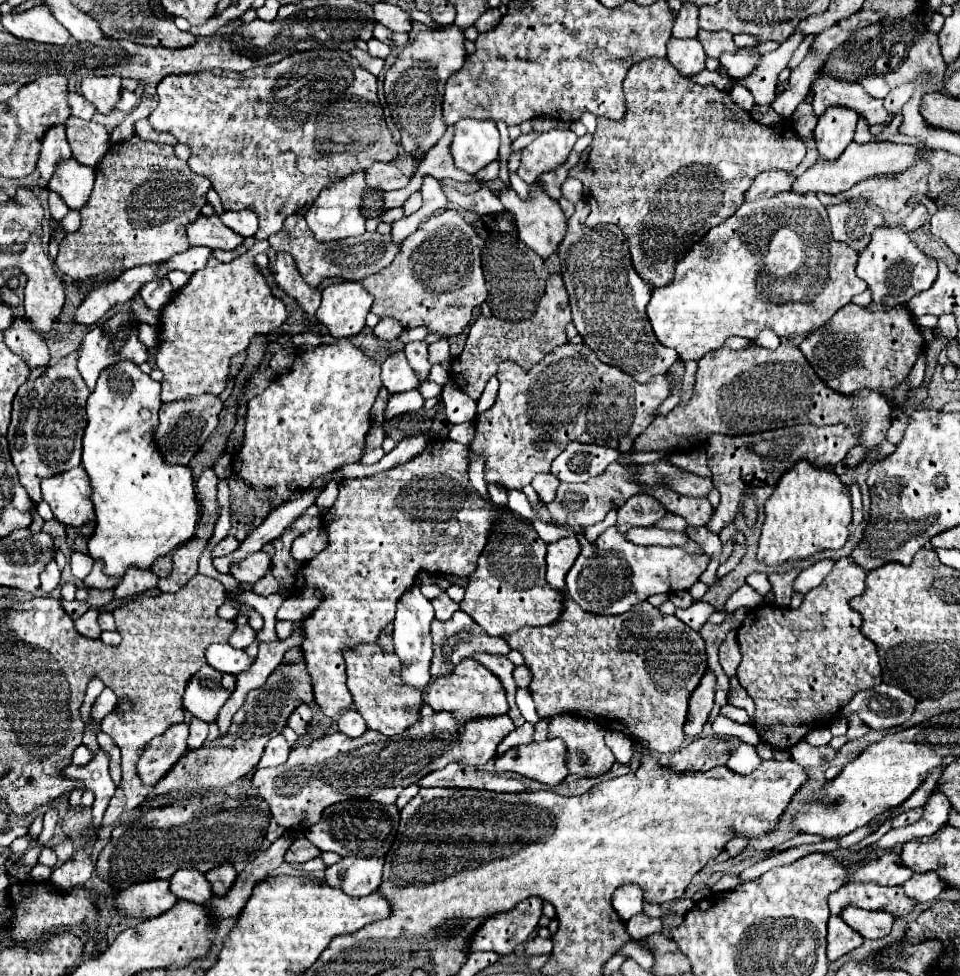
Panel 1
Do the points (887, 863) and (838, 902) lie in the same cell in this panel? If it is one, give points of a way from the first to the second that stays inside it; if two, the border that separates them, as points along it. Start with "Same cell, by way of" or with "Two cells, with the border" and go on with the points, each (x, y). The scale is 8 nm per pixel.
Two cells, with the border (847, 882), (877, 882), (882, 886), (901, 886)

